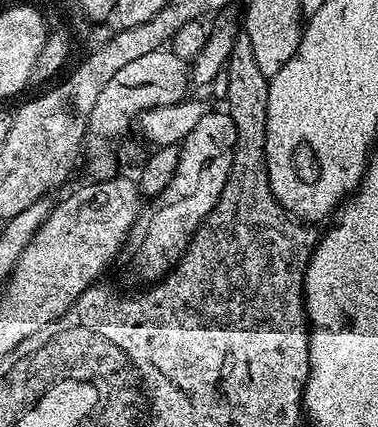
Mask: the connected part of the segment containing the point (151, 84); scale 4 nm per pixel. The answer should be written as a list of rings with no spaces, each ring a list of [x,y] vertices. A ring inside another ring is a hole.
[[[155,51],[131,61],[129,65],[122,66],[121,70],[102,86],[98,94],[98,102],[94,102],[94,110],[90,110],[88,119],[88,130],[86,136],[86,156],[88,152],[88,172],[93,181],[110,180],[117,173],[117,155],[107,148],[106,145],[112,139],[122,135],[130,126],[139,119],[141,113],[158,106],[166,106],[178,103],[185,99],[188,92],[182,87],[186,80],[182,62],[176,57],[169,57],[168,60],[160,60],[161,51]]]

